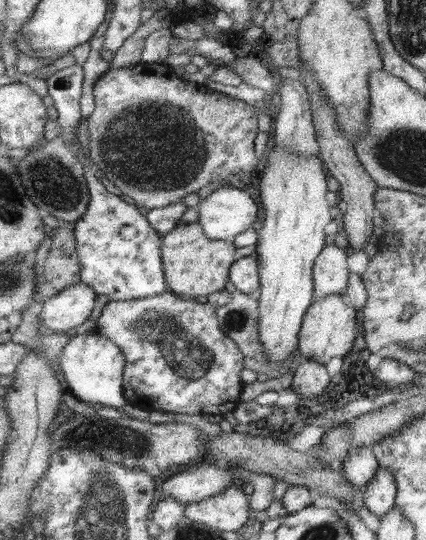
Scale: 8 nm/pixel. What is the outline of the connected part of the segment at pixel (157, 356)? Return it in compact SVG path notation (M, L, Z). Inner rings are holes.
M168 290L146 299L105 300L95 329L122 348L126 358L123 384L128 403L148 412L209 413L222 417L239 406L244 386L240 373L244 371L246 360L243 349L221 327L222 319L221 313L209 301L200 303Z

